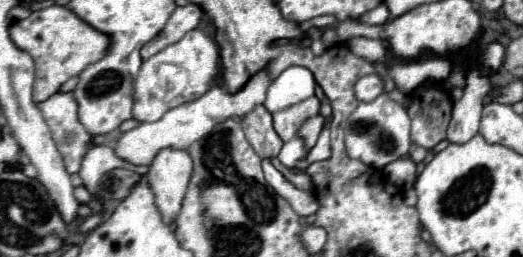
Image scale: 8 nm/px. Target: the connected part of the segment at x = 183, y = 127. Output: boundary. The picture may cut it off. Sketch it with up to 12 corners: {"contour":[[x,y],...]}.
{"contour":[[268,68],[234,94],[214,86],[120,136],[114,152],[148,166],[266,98]]}

